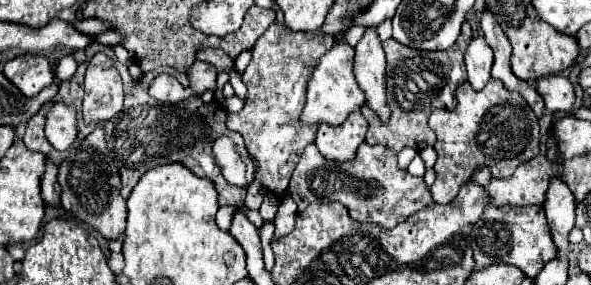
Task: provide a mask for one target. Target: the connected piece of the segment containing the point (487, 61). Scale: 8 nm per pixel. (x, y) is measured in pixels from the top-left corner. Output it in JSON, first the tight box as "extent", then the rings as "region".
{"extent":[464,36,494,90],"region":[[[476,36],[472,40],[472,44],[468,46],[464,54],[464,60],[466,60],[468,82],[472,84],[474,90],[482,90],[492,78],[490,70],[492,70],[492,60],[494,60],[492,48],[488,48],[484,36]]]}

